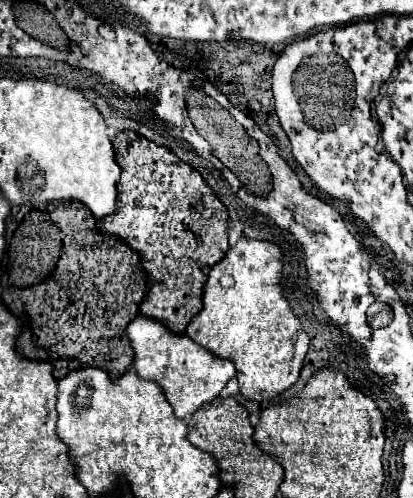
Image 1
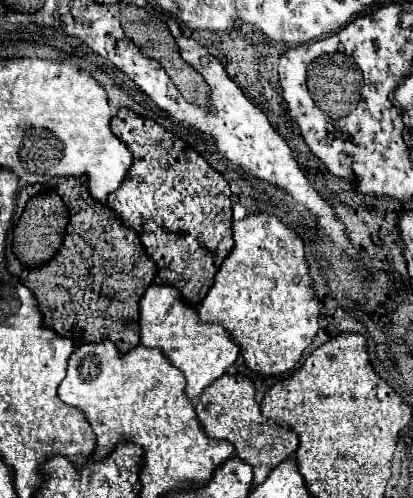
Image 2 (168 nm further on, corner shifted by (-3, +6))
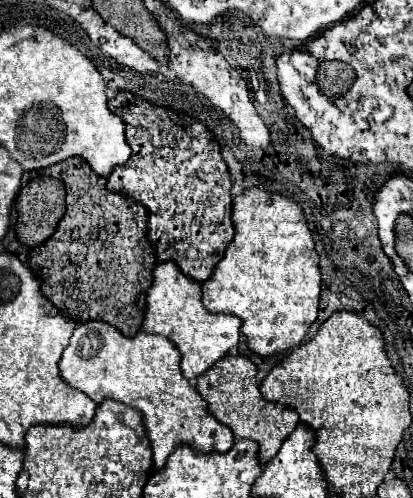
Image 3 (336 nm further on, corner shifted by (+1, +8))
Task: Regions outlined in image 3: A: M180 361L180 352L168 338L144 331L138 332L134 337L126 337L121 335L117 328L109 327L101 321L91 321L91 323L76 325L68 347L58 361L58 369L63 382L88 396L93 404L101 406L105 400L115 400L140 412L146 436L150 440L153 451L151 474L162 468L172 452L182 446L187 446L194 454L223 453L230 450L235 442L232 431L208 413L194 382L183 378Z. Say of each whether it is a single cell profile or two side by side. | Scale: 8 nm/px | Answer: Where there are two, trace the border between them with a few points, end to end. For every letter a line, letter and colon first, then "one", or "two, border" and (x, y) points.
A: one

